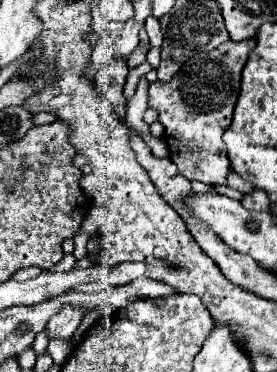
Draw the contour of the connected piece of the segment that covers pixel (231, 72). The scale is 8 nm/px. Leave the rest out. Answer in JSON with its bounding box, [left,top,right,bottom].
[148,40,256,184]

